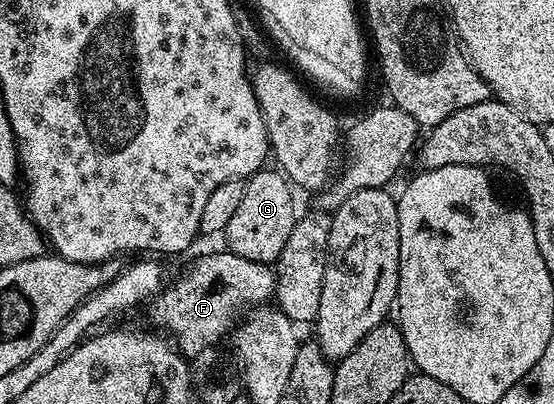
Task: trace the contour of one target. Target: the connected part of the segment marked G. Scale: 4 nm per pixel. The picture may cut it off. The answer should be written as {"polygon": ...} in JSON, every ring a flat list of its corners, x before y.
{"polygon":[[275,168,258,170,246,179,241,204,225,231,226,249,237,256,245,256,245,260,274,264,281,256,281,248,285,248,289,232,293,232,297,221,295,198,291,193,291,183]]}

